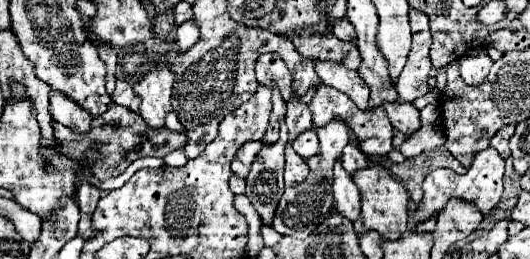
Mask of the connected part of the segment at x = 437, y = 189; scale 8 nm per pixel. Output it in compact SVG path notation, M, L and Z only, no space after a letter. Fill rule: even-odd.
M491 147L475 153L473 163L471 163L471 167L467 169L465 175L459 175L459 173L455 173L453 169L435 169L435 171L431 171L431 173L425 177L425 181L423 181L423 191L425 191L425 195L423 195L421 205L419 205L417 211L415 211L415 223L429 219L433 213L439 213L439 211L443 209L443 205L447 203L449 197L467 199L467 201L475 203L477 209L479 209L483 215L487 215L493 207L497 207L497 203L499 203L499 199L501 199L501 193L503 193L503 181L501 181L503 171L505 171L505 161L503 161L501 155L495 153L495 149L491 149Z

